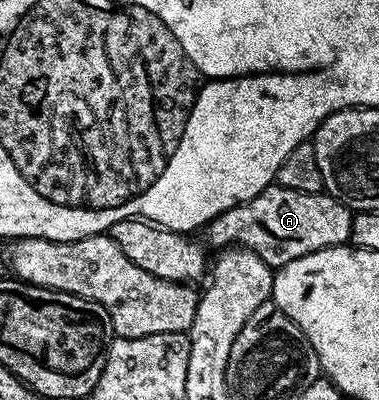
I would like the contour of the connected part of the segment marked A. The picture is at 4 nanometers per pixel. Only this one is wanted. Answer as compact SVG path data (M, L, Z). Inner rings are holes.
M274 182L255 198L209 221L203 229L203 236L206 236L204 239L210 249L246 248L263 258L269 268L276 270L312 252L348 245L353 217L354 213L348 206L331 195L287 190Z

